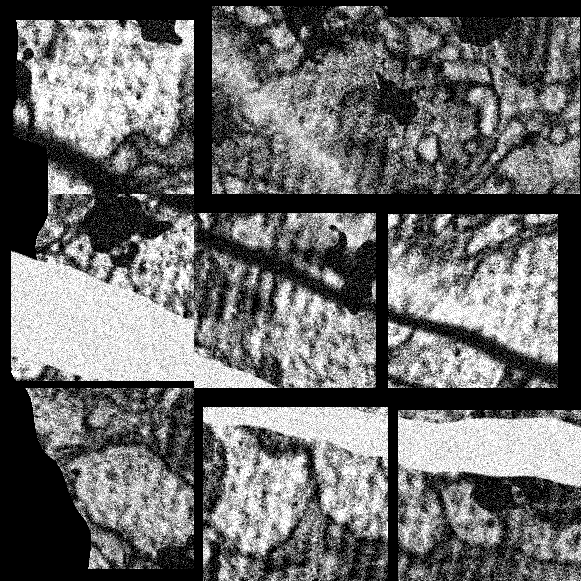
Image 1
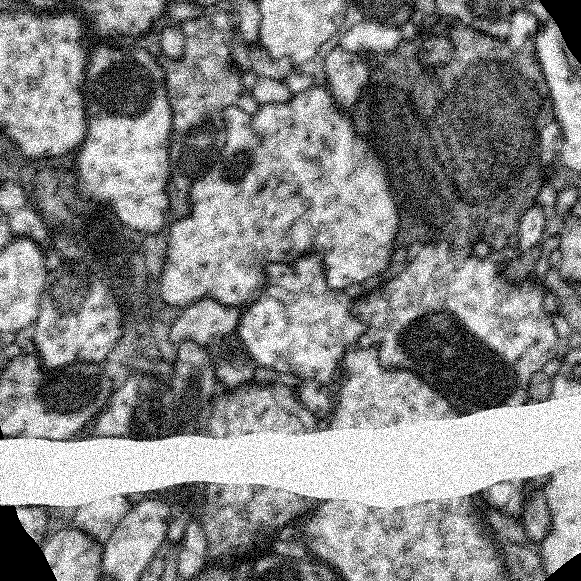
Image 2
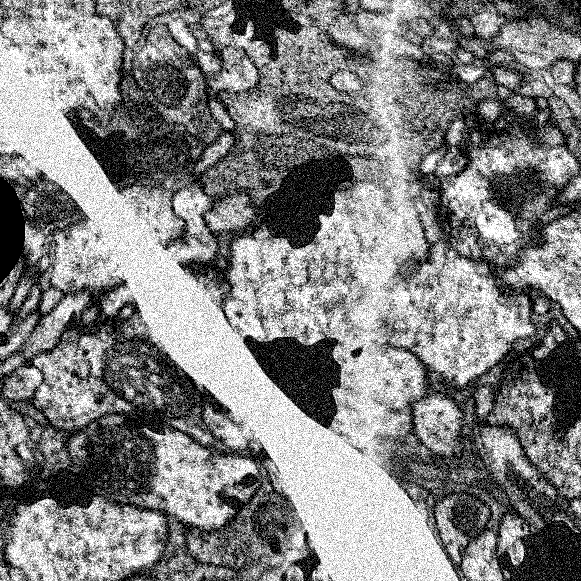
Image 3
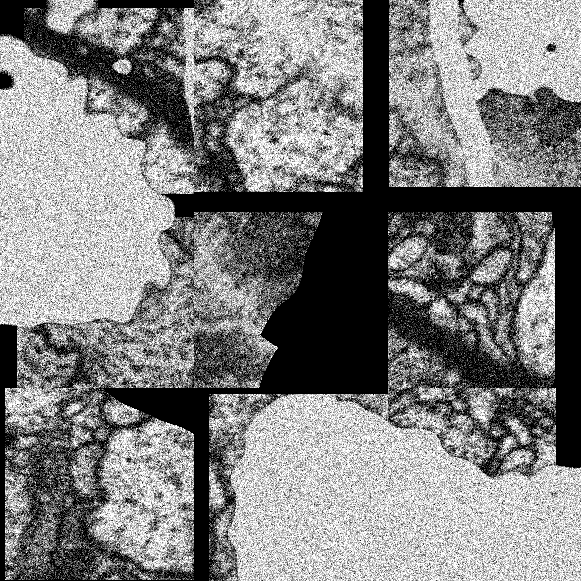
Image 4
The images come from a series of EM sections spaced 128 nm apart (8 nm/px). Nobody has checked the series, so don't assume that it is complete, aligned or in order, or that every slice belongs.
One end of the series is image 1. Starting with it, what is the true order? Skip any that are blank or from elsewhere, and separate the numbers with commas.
1, 4, 3, 2

